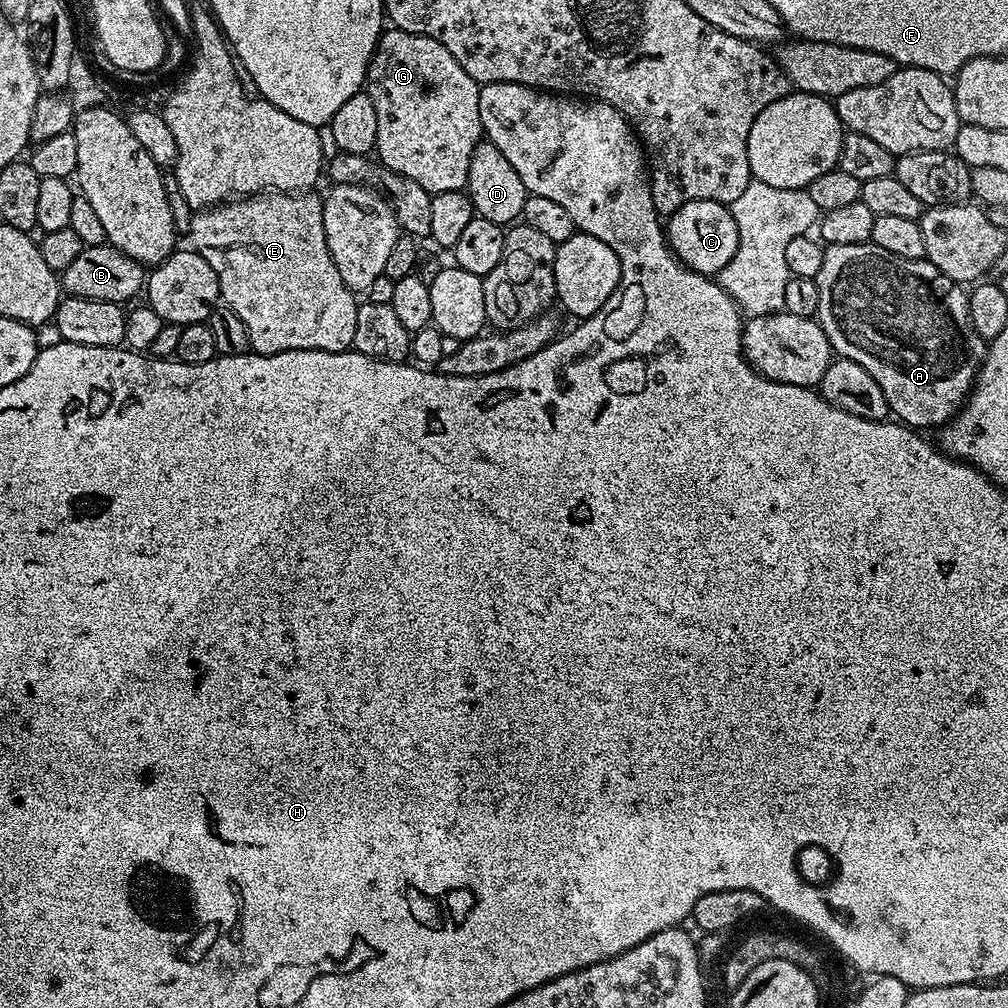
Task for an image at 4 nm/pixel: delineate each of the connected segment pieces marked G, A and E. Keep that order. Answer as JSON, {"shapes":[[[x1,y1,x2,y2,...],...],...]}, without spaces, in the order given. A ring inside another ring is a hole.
{"shapes":[[[389,27,380,33,380,40,368,63,366,91,378,117,378,138,375,155,380,155,383,167,410,182,418,182,422,190,430,193,458,192,467,189,470,174,470,158,482,143,478,94,481,85,476,83,462,66,458,66,454,54,429,36,410,34,401,28]],[[871,242,854,246,827,245,822,270,814,277,818,286,815,319,822,326,833,353,839,359,858,362,886,394,889,413,909,428,939,429,964,407,972,383,984,361,986,340,970,322,965,285,958,284,926,258,898,258]],[[273,190,271,192,265,192,255,196,245,196,243,198,230,200,225,203,218,204,214,208,202,208,199,209,195,215,193,215,192,221,190,222,190,228,186,233,187,239,192,239,191,247,195,249,195,251,199,252,202,258,206,258,206,262,210,262,210,267,213,268,214,274,218,274,221,301,223,301,226,307,228,307,230,310,234,310,234,314,238,314,238,318,242,318,242,326,246,326,246,334,250,338,250,349,257,356,269,356,270,354,285,352,286,350,322,350,323,352,346,352,352,348,352,343,354,342,354,326,358,323,358,296,357,293,346,287,342,282,342,274,338,274,338,266,334,266,334,258,330,258,330,250,326,246,326,226,322,222,324,202,319,195,316,197,314,193,315,191,312,190,305,191,303,194,277,192]]]}

